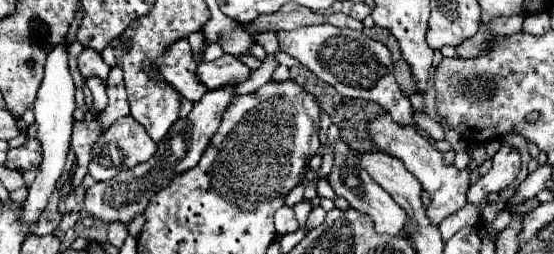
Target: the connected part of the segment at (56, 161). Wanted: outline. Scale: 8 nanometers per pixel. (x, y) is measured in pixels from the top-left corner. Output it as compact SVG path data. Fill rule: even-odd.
M58 44L58 48L54 48L46 60L44 66L44 80L42 86L38 90L36 102L34 102L34 116L36 116L36 126L38 126L38 140L42 142L42 150L44 150L44 160L40 164L40 172L36 174L34 182L30 184L30 192L28 192L28 200L24 206L24 220L30 224L38 222L40 212L46 208L46 200L50 200L54 186L64 170L66 164L66 152L70 146L70 134L72 134L72 114L74 114L76 102L74 102L74 80L70 76L70 68L68 68L68 50L64 44Z

